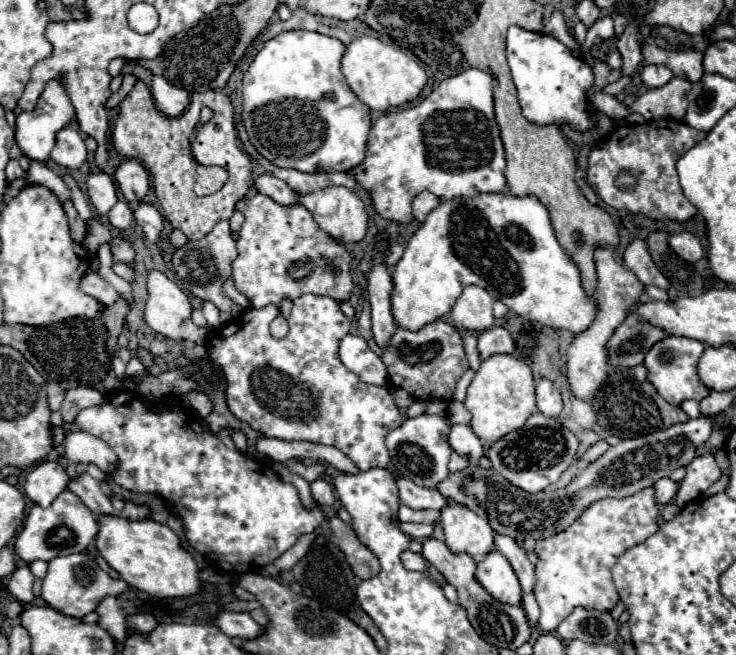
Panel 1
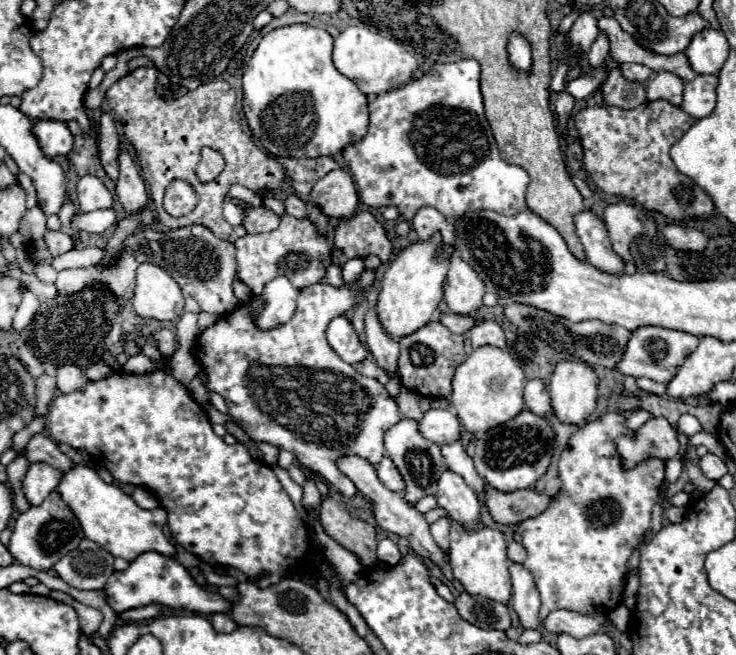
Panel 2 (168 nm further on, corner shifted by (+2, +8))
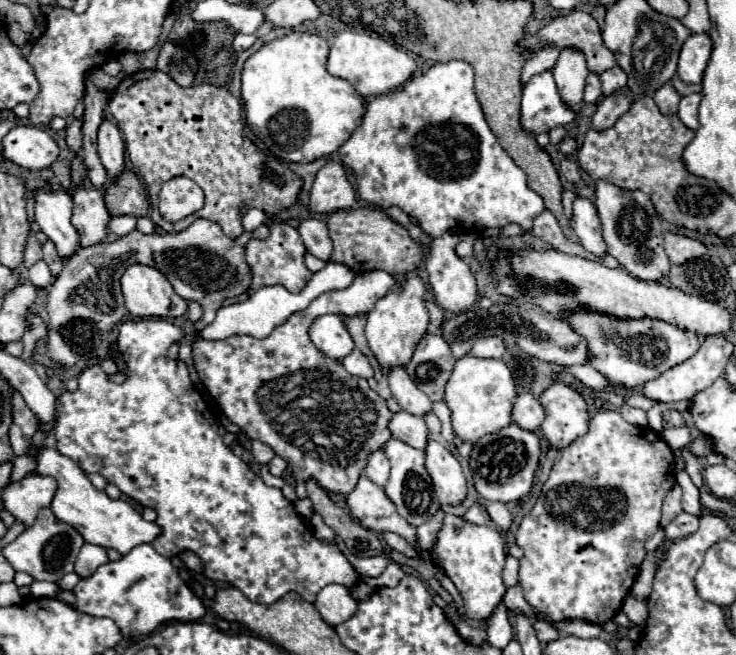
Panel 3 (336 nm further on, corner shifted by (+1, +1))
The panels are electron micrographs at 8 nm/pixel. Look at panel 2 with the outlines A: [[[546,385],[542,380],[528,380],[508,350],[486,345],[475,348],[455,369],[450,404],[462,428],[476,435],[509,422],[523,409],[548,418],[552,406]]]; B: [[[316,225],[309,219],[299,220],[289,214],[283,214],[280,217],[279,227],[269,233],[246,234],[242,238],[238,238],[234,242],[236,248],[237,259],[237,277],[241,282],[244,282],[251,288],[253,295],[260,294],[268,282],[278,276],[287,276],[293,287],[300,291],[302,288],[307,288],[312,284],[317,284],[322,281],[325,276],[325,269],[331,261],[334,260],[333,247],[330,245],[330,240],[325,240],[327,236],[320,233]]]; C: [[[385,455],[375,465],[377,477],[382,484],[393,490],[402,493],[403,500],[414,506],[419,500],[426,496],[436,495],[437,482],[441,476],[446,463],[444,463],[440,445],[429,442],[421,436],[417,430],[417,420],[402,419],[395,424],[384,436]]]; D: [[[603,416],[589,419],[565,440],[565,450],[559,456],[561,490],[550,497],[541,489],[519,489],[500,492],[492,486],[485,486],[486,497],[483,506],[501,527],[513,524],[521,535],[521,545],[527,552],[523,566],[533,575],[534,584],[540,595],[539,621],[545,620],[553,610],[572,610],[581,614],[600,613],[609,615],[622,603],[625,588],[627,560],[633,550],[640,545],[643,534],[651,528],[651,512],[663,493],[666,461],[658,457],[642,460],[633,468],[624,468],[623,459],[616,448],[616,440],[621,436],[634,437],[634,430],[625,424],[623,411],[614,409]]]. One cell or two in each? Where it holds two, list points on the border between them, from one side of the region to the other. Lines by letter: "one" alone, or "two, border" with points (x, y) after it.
A: two, border (528, 380), (522, 390), (524, 408)
B: one
C: two, border (386, 454), (400, 474), (403, 482), (402, 492)
D: two, border (551, 497), (548, 504), (541, 511), (521, 521), (516, 527)

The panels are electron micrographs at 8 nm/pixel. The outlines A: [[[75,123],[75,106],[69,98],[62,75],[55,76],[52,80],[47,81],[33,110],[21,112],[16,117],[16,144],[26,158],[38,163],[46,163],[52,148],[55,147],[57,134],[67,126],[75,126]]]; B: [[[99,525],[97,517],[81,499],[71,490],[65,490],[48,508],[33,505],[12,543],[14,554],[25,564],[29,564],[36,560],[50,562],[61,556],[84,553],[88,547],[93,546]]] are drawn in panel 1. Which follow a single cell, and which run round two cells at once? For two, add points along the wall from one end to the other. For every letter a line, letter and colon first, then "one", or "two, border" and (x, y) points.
A: one
B: one

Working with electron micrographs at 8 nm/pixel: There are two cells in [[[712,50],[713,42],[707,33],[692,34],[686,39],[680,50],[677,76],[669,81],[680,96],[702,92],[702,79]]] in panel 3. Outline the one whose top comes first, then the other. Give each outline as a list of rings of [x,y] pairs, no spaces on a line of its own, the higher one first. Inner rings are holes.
[[[709,34],[690,35],[680,50],[677,77],[684,83],[702,84],[712,50],[713,42]]]
[[[674,76],[669,82],[672,83],[672,86],[678,91],[680,96],[688,96],[692,93],[702,92],[701,84],[684,83],[684,81],[681,81],[680,77],[677,76]]]

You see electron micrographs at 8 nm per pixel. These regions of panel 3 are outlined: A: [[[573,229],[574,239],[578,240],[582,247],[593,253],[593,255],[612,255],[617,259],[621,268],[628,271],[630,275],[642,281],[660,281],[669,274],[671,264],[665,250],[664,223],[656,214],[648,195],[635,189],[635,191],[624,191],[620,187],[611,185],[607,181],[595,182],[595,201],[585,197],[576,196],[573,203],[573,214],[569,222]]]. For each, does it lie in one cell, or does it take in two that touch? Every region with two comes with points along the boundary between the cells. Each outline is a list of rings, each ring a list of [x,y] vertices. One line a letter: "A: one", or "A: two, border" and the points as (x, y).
A: two, border (594, 201), (601, 228), (607, 254)

